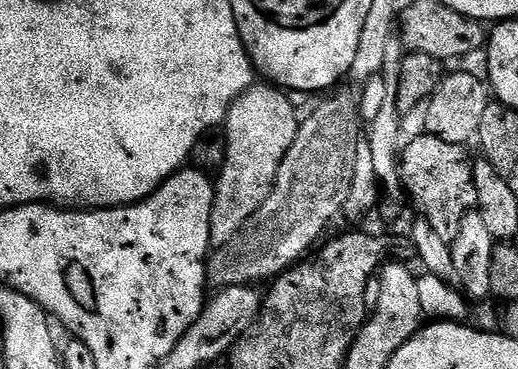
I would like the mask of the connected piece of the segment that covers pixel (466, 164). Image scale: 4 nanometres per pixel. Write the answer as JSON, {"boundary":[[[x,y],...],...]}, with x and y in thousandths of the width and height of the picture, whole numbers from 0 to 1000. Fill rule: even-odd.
{"boundary":[[[817,360],[799,388],[778,396],[772,431],[772,488],[776,509],[795,545],[803,553],[803,566],[813,591],[853,637],[853,648],[865,656],[884,648],[884,621],[902,577],[919,566],[919,507],[915,501],[915,463],[911,461],[913,428],[903,428],[905,407],[892,393],[861,388],[861,377],[846,377],[828,360]]]}

